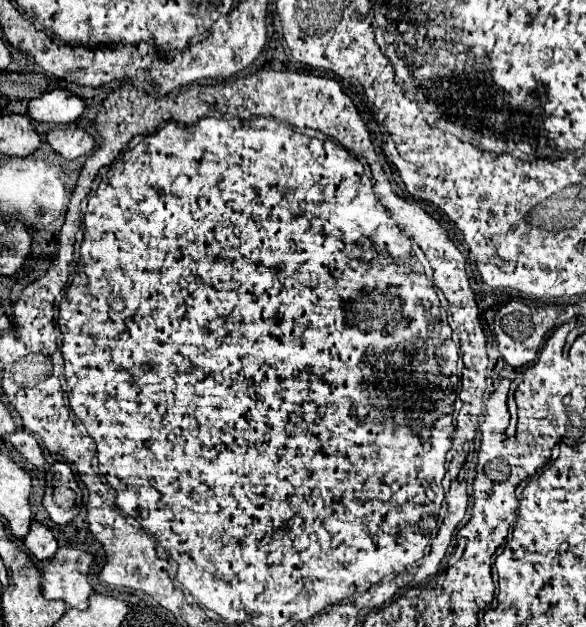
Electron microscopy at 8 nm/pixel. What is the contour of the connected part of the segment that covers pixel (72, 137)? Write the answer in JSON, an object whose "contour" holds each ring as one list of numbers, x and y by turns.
{"contour":[[76,125,50,127,46,131,46,143,52,147,52,151,56,151,58,155,62,155,66,159,84,157,94,149,92,137]]}

